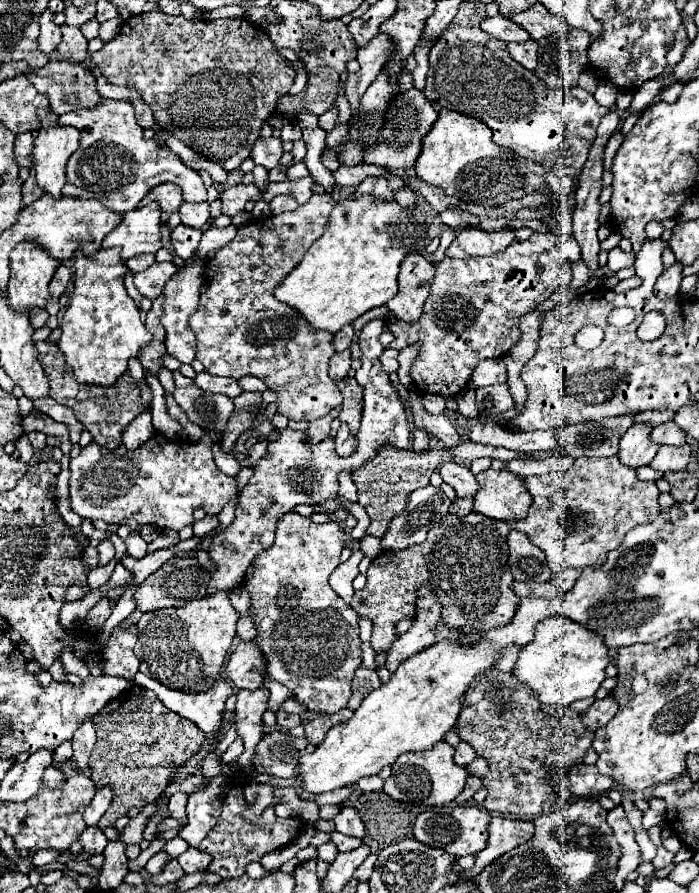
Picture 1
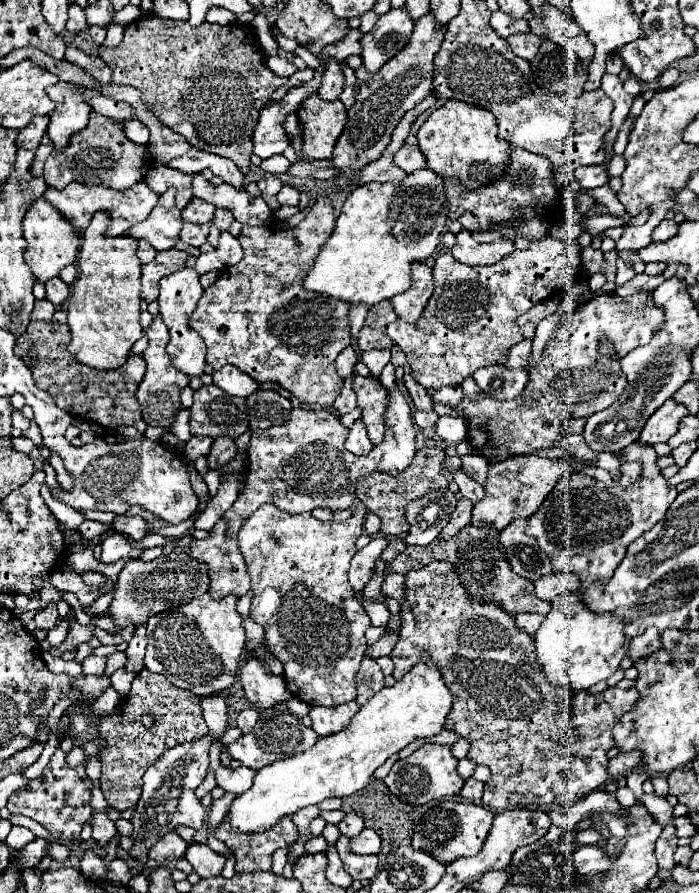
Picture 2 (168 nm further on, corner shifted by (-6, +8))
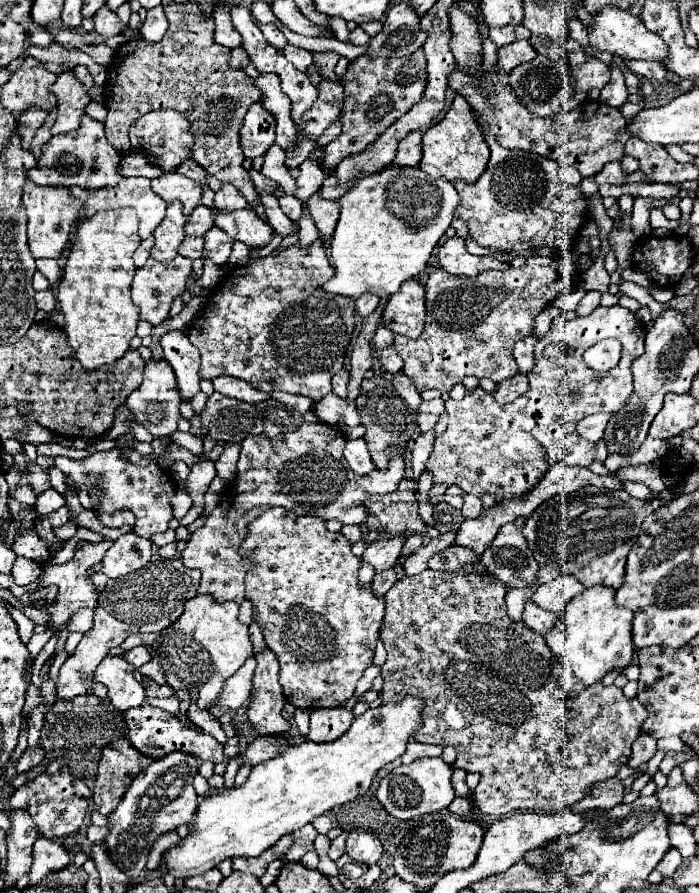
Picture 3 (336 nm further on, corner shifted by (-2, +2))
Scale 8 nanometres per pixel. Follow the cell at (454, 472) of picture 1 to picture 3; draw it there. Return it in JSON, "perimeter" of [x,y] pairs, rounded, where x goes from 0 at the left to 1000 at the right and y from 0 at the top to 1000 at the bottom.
{"perimeter":[[[665,553],[662,560],[665,560],[665,564],[662,564],[662,569],[660,569],[662,580],[674,580],[674,582],[677,582],[677,580],[685,580],[685,578],[688,578],[688,571],[691,571],[688,560],[685,560],[682,555],[674,555],[674,553]]]}

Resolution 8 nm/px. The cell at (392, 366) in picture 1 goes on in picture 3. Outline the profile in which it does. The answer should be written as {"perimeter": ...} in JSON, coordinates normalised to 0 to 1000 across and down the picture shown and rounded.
{"perimeter":[[[554,387],[554,390],[545,392],[545,408],[548,408],[548,412],[551,412],[557,419],[565,419],[565,417],[571,417],[571,414],[577,412],[577,405],[574,405],[574,401],[565,396],[565,390],[562,390],[562,387]]]}

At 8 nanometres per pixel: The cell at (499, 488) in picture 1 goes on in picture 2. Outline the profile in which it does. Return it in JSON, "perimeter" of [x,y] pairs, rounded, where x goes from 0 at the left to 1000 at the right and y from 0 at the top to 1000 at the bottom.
{"perimeter":[[[734,511],[728,515],[717,515],[717,520],[700,520],[697,540],[694,540],[694,558],[685,560],[677,569],[677,587],[705,587],[705,591],[720,594],[740,580],[754,582],[768,573],[780,555],[791,549],[794,540],[814,529],[811,517],[768,513],[768,511]]]}

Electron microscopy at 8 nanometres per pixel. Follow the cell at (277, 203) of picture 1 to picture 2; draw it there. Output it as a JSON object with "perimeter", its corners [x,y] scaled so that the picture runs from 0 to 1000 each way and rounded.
{"perimeter":[[[405,208],[396,217],[399,228],[411,228],[411,231],[428,231],[428,213],[419,208]]]}

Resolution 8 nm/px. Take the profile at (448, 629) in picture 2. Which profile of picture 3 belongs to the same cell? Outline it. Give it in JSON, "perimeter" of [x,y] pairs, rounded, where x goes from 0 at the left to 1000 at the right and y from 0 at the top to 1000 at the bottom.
{"perimeter":[[[605,638],[602,643],[594,645],[577,645],[568,649],[559,661],[551,665],[551,694],[548,703],[542,708],[542,714],[554,728],[554,741],[545,746],[545,757],[548,757],[548,773],[545,773],[545,784],[548,788],[568,788],[579,779],[597,779],[608,786],[605,793],[605,813],[591,822],[594,831],[611,831],[611,833],[631,833],[631,835],[651,835],[654,838],[654,860],[668,862],[668,865],[685,865],[688,876],[677,885],[677,894],[682,905],[691,912],[705,912],[705,914],[722,914],[734,909],[751,909],[751,907],[774,907],[774,909],[788,909],[788,907],[803,907],[808,903],[817,903],[828,898],[834,891],[840,891],[843,882],[848,876],[860,876],[868,871],[883,869],[886,858],[897,856],[900,844],[903,844],[903,833],[917,820],[917,809],[923,809],[923,791],[914,788],[911,782],[897,782],[888,770],[883,768],[863,768],[860,764],[851,764],[848,768],[837,768],[834,764],[825,764],[820,759],[817,750],[808,750],[797,737],[791,737],[791,728],[785,728],[780,714],[768,710],[765,705],[757,705],[748,697],[734,697],[725,690],[722,681],[722,665],[725,656],[717,654],[714,647],[702,645],[654,645],[648,641],[622,641],[622,638]]]}

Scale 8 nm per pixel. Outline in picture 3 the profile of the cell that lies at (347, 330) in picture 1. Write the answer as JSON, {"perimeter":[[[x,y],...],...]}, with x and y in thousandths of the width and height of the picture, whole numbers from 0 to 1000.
{"perimeter":[[[522,327],[516,334],[508,336],[508,343],[511,343],[514,354],[528,354],[539,345],[539,340],[542,340],[542,331],[528,329],[528,327]]]}

